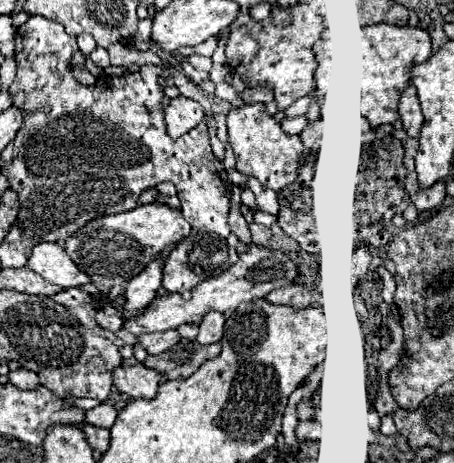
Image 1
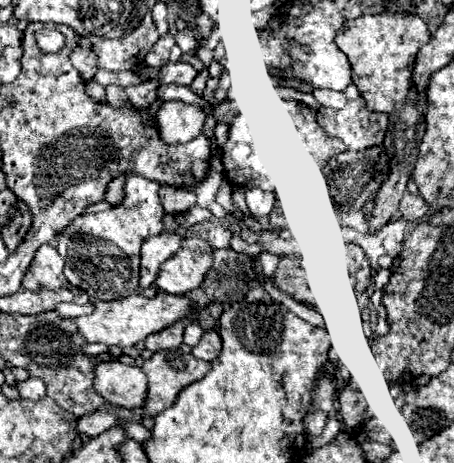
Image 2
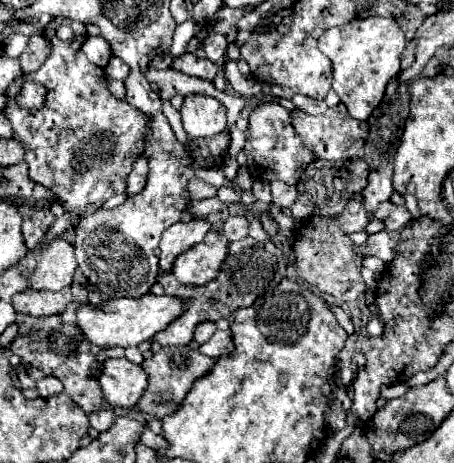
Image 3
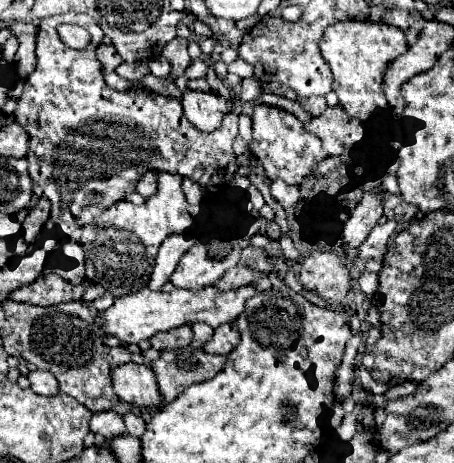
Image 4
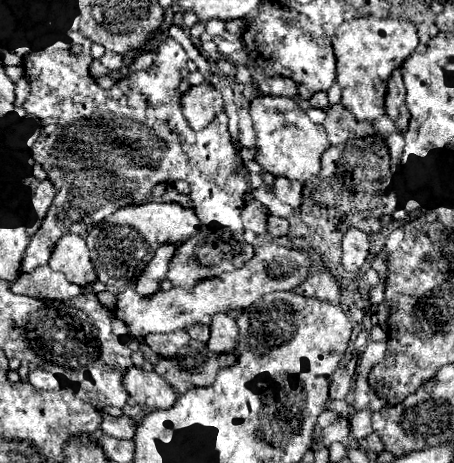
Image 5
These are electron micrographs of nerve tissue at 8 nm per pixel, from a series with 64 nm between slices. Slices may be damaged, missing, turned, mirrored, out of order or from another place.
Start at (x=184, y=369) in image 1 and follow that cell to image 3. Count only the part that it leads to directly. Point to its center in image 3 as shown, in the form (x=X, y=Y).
(x=174, y=369)

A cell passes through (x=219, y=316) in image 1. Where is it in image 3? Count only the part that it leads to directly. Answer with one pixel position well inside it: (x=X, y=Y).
(x=221, y=344)

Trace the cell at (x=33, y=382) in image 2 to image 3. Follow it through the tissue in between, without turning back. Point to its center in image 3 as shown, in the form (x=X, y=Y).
(x=48, y=387)

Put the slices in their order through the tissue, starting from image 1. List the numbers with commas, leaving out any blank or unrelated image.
1, 5, 4, 2, 3

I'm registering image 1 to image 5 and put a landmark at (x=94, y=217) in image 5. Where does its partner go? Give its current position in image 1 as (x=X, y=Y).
(x=67, y=226)

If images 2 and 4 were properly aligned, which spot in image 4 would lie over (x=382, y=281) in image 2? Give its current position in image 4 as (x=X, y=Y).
(x=372, y=284)

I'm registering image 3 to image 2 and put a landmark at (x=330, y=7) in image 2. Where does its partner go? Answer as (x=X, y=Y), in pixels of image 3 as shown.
(x=313, y=13)

